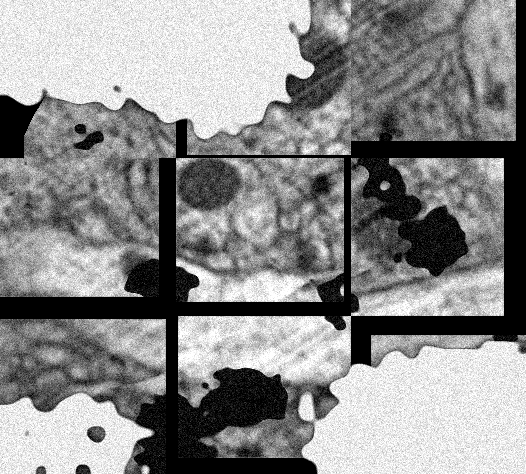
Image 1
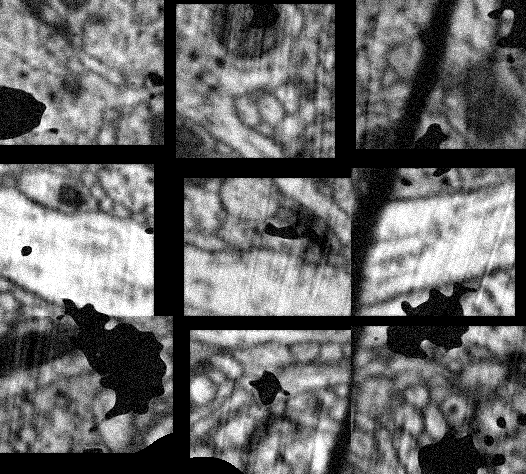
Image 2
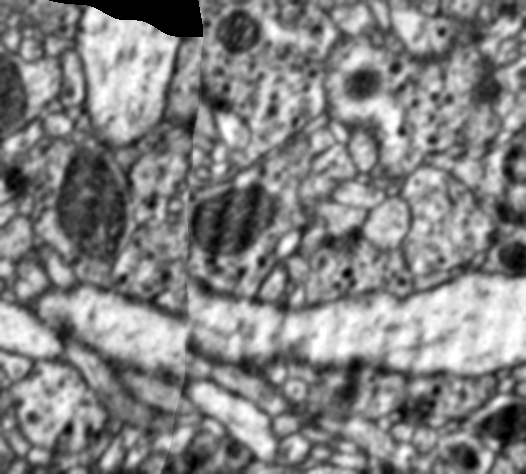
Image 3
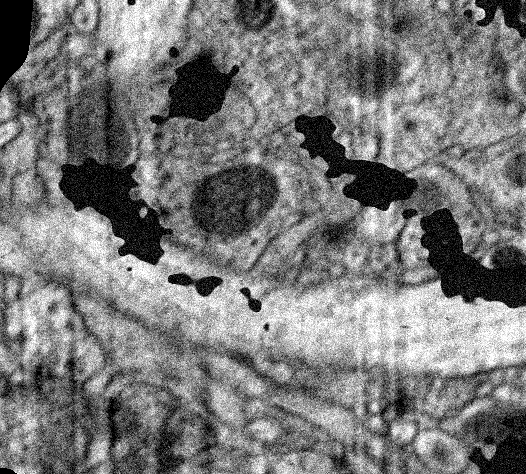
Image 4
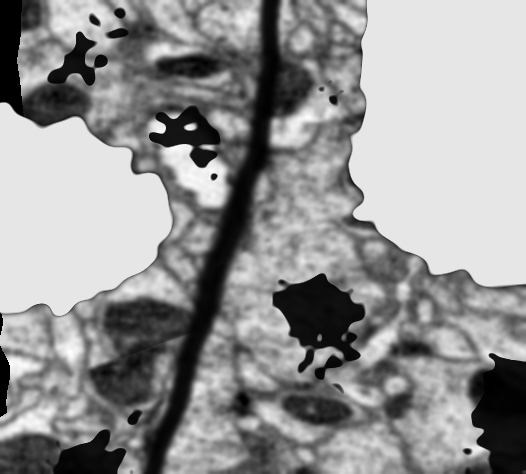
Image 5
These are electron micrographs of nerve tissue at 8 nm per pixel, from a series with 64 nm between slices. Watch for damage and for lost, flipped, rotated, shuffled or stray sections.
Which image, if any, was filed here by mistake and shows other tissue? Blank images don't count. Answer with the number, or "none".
5

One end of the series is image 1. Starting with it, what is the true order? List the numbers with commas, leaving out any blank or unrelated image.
1, 2, 4, 3

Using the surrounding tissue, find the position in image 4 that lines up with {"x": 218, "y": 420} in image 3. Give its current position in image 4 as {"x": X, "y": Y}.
{"x": 198, "y": 396}

